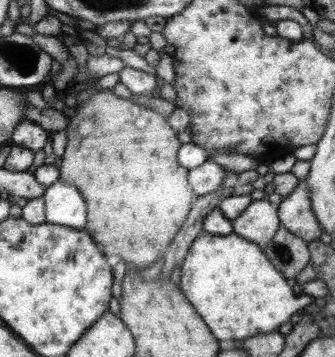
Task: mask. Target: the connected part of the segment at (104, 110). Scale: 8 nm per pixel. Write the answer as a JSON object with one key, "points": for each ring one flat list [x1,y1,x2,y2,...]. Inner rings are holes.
{"points":[[94,90,88,100,75,108,75,117,69,121,66,131,67,144,59,167,60,180,77,187,84,196,88,211,85,229,91,231,94,241,102,246,102,253,118,255,122,261,132,263,140,270,152,266,168,251,196,199,189,184,189,169,177,160,180,138,176,137,176,131,163,115,128,99,120,99,113,90],[78,125,86,125,86,133,78,129]]}

